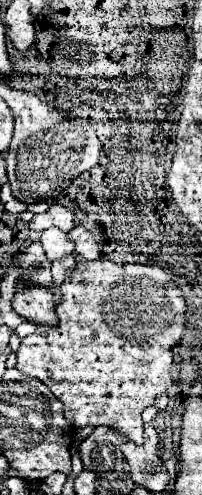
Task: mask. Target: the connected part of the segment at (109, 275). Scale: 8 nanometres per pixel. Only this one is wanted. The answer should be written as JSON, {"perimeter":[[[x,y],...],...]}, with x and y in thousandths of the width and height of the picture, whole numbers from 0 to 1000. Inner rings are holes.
{"perimeter":[[[485,521],[465,529],[386,529],[376,545],[327,558],[297,578],[307,606],[277,618],[277,634],[297,642],[297,659],[257,667],[248,659],[188,659],[178,671],[109,687],[89,707],[79,743],[119,756],[158,756],[198,772],[218,772],[257,796],[317,816],[327,848],[376,861],[574,861],[604,877],[624,877],[653,893],[703,893],[703,828],[762,816],[762,804],[822,792],[851,776],[842,743],[851,743],[851,691],[901,683],[901,663],[861,663],[871,646],[921,626],[911,602],[871,578],[842,582],[851,562],[782,537],[733,533],[574,533],[525,521]],[[644,618],[723,618],[713,634],[752,659],[782,659],[782,691],[752,711],[752,691],[594,691],[584,675],[624,663],[614,630],[663,626]]]}

